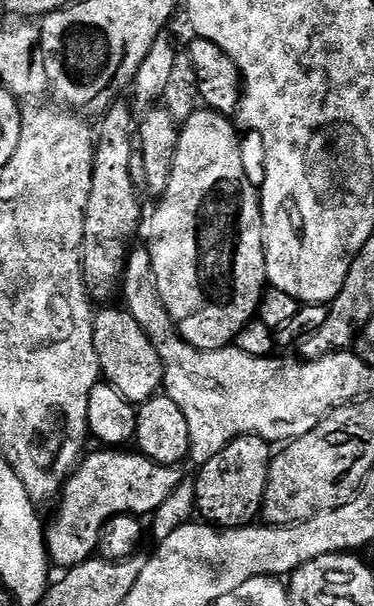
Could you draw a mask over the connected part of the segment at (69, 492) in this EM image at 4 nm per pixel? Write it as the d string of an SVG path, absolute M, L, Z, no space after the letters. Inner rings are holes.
M102 447L97 451L99 453L87 452L78 462L74 472L66 478L66 484L62 486L60 494L62 506L59 507L58 514L51 519L50 525L48 521L44 529L44 542L49 560L57 568L59 565L59 570L62 571L74 569L97 554L102 528L114 517L132 516L142 519L153 515L182 483L184 473L177 465L158 465L137 451L126 453L130 451L119 451L114 447Z

